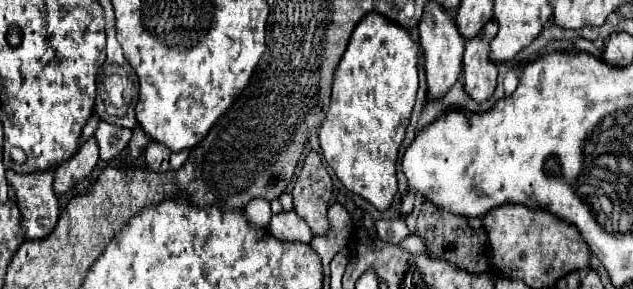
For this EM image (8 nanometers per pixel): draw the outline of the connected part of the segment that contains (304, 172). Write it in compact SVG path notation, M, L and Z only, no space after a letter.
M311 150L301 166L293 188L295 212L311 226L313 234L327 234L327 208L331 200L331 176L325 170L321 158Z

